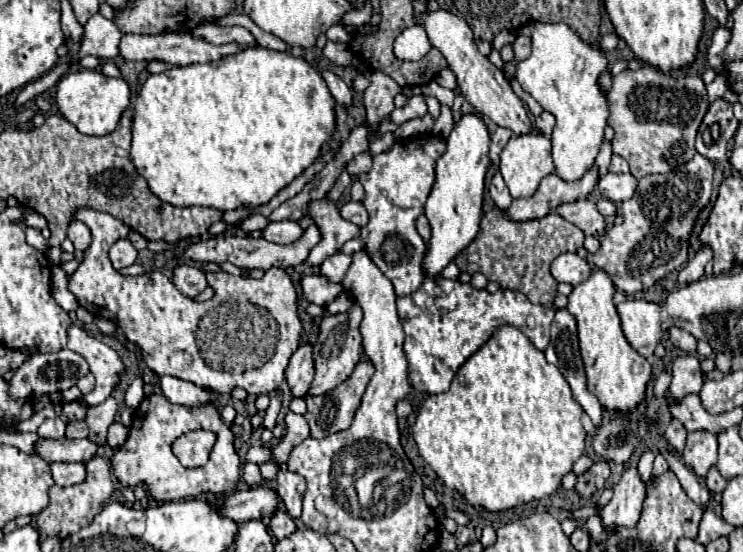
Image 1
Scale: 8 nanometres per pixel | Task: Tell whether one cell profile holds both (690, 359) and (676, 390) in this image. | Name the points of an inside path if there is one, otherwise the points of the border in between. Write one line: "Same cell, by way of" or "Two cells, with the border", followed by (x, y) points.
Same cell, by way of (679, 374)

